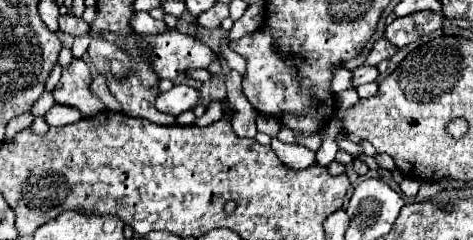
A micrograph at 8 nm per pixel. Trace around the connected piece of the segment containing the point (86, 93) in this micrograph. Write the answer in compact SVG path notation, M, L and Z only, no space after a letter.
M73 58L67 68L63 68L63 76L53 90L57 104L75 106L81 110L83 118L93 116L105 108L105 104L91 94L91 72L83 58Z

